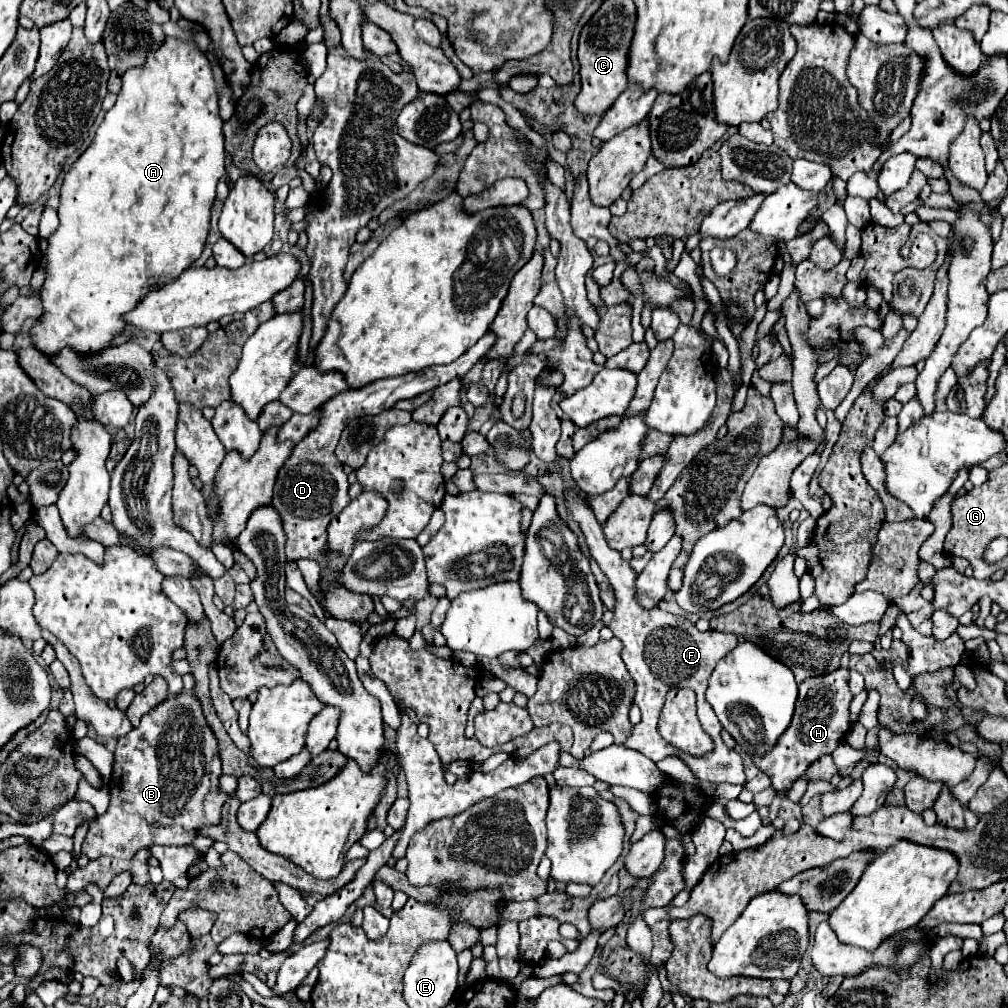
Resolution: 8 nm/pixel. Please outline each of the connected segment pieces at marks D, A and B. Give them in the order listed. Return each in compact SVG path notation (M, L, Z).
M486 333L474 347L470 347L458 361L450 365L436 365L430 369L422 369L418 373L406 373L402 377L374 381L362 389L348 389L334 395L330 401L318 407L320 421L318 425L294 445L292 455L278 471L278 481L274 485L274 509L282 517L282 529L286 533L286 557L288 561L298 559L312 559L320 565L328 565L332 571L340 571L346 565L346 557L342 553L334 553L328 549L328 523L350 503L348 495L348 475L342 469L342 463L334 455L342 429L358 417L364 415L378 415L384 409L394 407L402 399L414 399L420 393L432 391L452 379L464 377L478 359L482 359L488 349L494 345L494 335Z
M166 39L154 53L148 55L144 67L132 67L124 73L122 77L122 91L118 93L116 105L106 113L104 121L100 123L94 141L90 147L78 157L78 161L70 167L70 171L64 175L62 187L60 187L60 207L58 207L58 219L60 225L58 229L46 239L48 249L46 249L46 261L44 261L44 271L46 279L40 289L40 299L44 313L40 315L40 323L36 323L30 329L30 337L34 347L48 355L54 357L58 355L64 347L74 351L76 355L94 355L104 351L106 347L112 347L112 339L120 335L126 327L124 313L134 309L152 289L162 287L166 281L176 279L184 269L188 269L200 255L206 245L206 237L210 231L210 209L216 199L216 185L224 177L224 135L222 135L222 119L218 113L218 97L216 97L216 87L212 79L212 69L206 59L192 43L182 43L178 39Z
M190 693L168 695L166 701L156 705L146 717L142 717L140 727L120 737L114 751L114 773L110 781L110 807L106 815L90 823L86 839L82 843L82 855L90 861L100 855L110 855L118 859L132 859L136 851L148 849L150 845L190 845L204 825L218 825L222 815L222 805L230 797L220 789L220 753L218 741L202 715L198 697Z

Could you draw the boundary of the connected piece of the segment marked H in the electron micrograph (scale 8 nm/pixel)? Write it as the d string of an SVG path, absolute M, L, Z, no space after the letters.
M836 669L834 673L802 681L798 685L798 701L794 717L790 721L790 729L782 733L778 745L774 745L770 753L764 753L762 757L752 757L754 765L760 771L768 773L776 791L788 791L792 783L800 779L816 759L832 755L832 751L846 739L846 733L852 729L850 701L854 697L848 687L848 677L848 669Z

